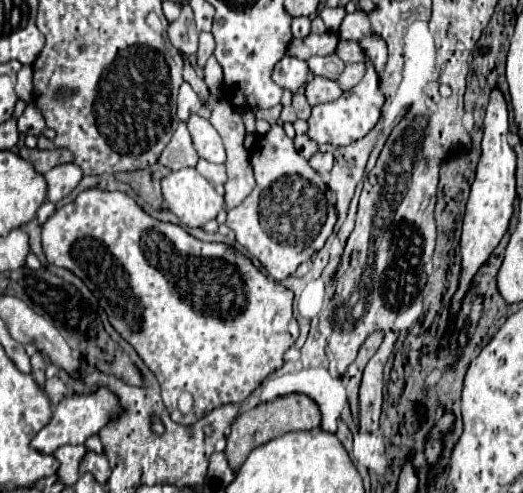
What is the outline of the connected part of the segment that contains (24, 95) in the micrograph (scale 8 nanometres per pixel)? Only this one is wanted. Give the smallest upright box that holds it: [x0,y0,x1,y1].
[16,65,32,103]

